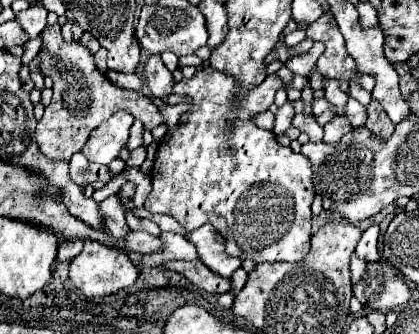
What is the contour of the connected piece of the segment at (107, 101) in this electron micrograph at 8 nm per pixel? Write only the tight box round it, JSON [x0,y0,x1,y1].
[36,25,164,161]

